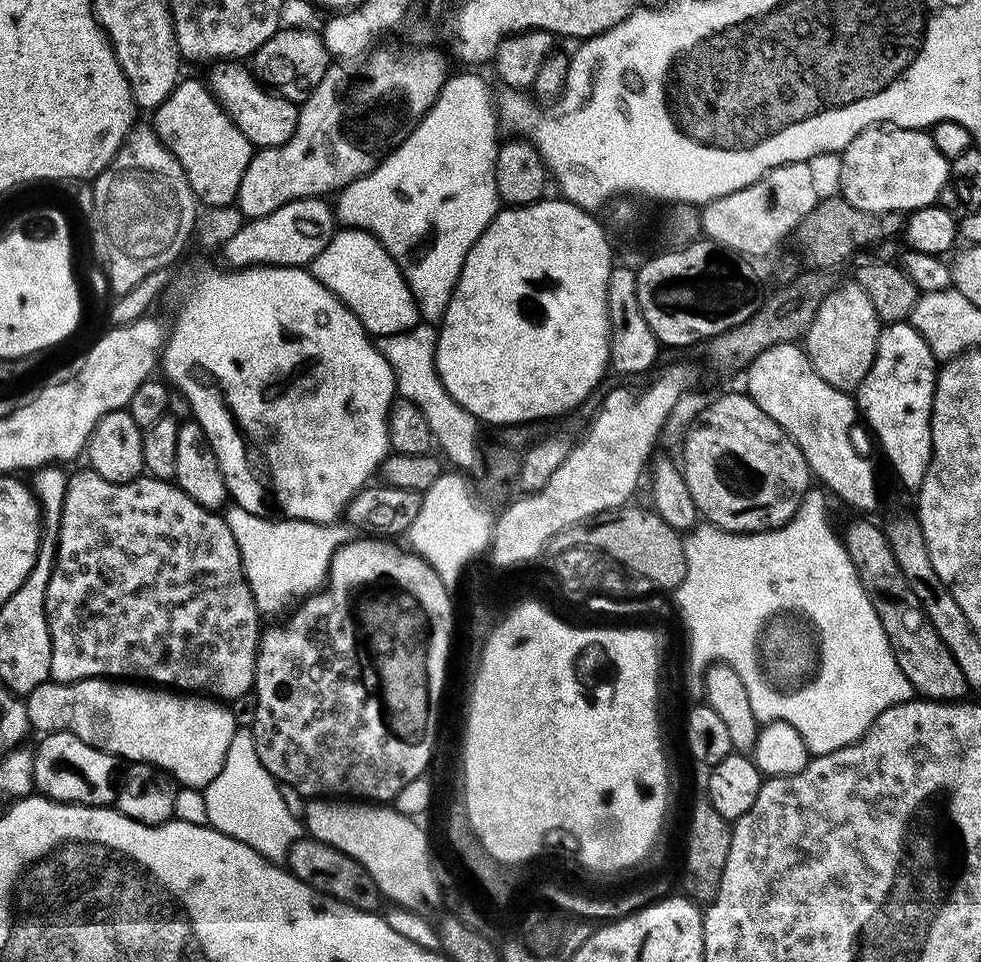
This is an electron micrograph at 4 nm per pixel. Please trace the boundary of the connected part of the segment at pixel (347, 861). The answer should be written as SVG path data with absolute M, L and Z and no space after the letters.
M301 838L290 846L286 857L287 871L298 877L304 884L309 884L315 892L331 896L333 900L354 906L363 912L376 912L382 897L374 878L354 858L342 850L330 846L321 840Z

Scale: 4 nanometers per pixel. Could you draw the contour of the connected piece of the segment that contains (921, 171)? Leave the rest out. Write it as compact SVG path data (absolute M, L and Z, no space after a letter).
M877 126L874 128L867 128L857 134L857 136L850 141L844 148L840 160L840 188L838 188L839 195L844 197L846 202L850 202L850 206L858 206L858 210L878 210L879 212L913 212L916 208L925 208L928 204L935 204L941 199L940 191L944 187L946 189L950 184L950 161L948 157L942 154L942 150L938 150L938 146L934 144L934 138L931 131L923 128L897 128L895 126Z

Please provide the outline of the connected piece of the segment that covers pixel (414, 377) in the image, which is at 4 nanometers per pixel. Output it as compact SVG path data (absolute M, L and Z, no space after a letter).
M421 322L404 333L381 337L376 345L390 362L399 397L414 402L422 414L426 415L433 441L441 448L439 451L443 457L460 468L468 468L476 460L480 422L460 403L454 402L454 398L450 398L449 392L443 386L436 366L437 340L437 327L428 322Z

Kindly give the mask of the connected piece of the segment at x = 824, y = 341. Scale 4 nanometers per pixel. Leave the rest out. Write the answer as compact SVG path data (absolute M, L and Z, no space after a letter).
M848 282L841 288L833 287L824 297L822 306L818 306L818 314L814 314L810 330L802 337L802 347L822 379L838 390L851 393L859 389L866 374L870 374L881 327L882 322L866 290L854 282Z

